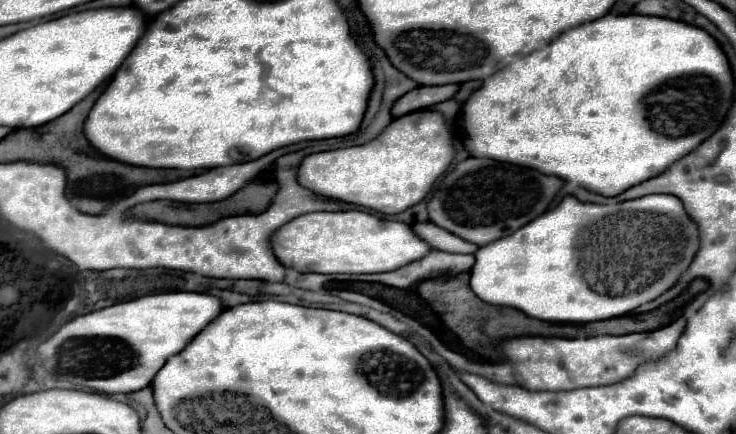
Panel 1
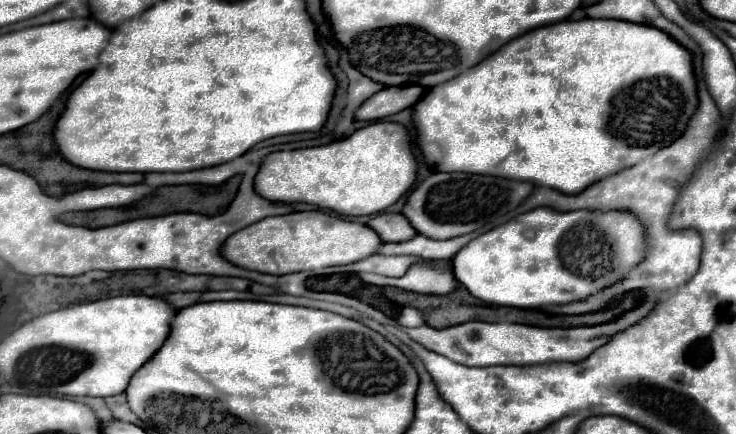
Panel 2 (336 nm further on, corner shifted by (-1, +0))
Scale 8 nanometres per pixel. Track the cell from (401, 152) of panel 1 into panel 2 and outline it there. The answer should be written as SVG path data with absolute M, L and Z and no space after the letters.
M373 122L351 136L315 148L301 150L281 150L271 152L259 166L255 176L255 192L271 202L305 202L319 206L323 210L333 210L343 216L369 216L383 212L387 206L395 204L415 182L417 160L409 146L409 132L405 126L395 122Z

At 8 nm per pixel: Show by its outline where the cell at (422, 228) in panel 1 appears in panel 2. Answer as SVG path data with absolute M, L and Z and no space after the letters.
M383 212L375 218L371 218L367 224L369 224L369 228L373 228L377 232L377 236L383 242L405 242L417 234L415 228L411 228L411 224L407 222L407 218L403 214Z

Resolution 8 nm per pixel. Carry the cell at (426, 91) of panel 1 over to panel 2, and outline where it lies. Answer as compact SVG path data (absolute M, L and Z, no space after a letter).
M399 86L399 88L383 88L375 92L371 98L367 98L357 110L357 120L381 120L385 116L397 114L405 108L411 108L415 100L423 94L423 88L419 86Z

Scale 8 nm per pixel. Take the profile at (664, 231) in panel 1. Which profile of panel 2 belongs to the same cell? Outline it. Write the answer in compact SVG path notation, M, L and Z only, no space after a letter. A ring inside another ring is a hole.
M535 208L511 218L501 226L495 226L485 234L479 234L455 254L451 264L455 278L469 290L471 296L483 300L485 304L541 308L549 304L569 304L615 284L627 276L627 272L639 264L639 260L643 260L643 254L645 230L637 216L631 216L629 212L555 212L551 208ZM527 230L533 230L535 236L527 238Z

